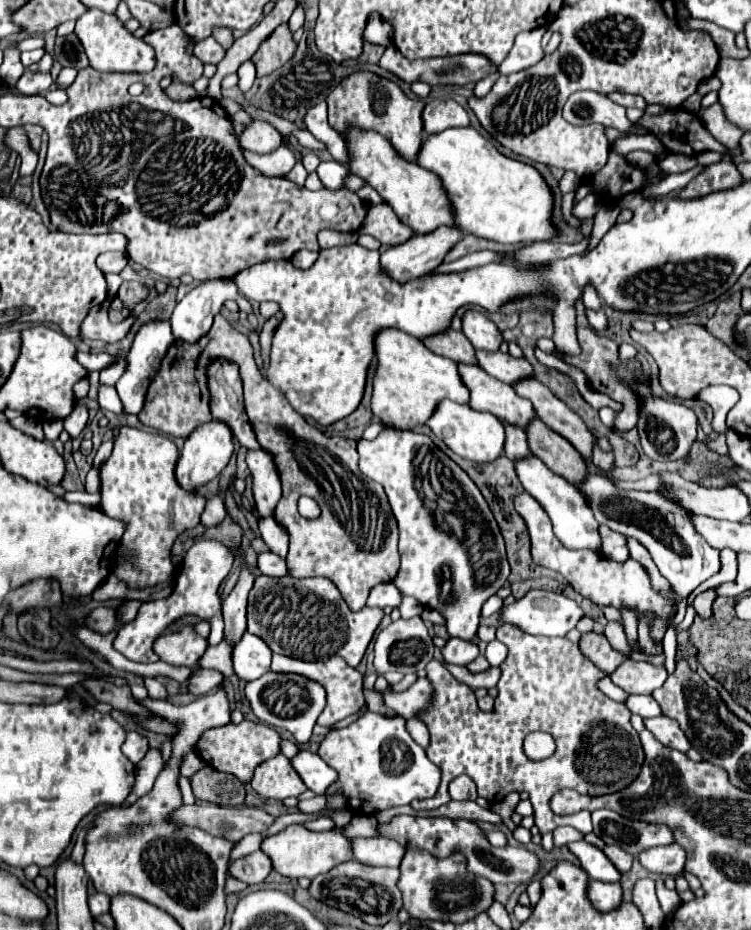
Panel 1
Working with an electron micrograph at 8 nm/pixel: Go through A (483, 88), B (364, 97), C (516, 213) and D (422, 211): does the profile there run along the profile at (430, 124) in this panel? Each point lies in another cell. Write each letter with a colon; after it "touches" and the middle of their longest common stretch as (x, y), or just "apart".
A: apart
B: touches (421, 119)
C: touches (446, 129)
D: apart

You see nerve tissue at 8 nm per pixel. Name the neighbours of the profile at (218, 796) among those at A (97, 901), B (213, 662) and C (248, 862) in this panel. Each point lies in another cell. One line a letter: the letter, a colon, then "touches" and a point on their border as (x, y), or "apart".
A: apart
B: apart
C: apart

